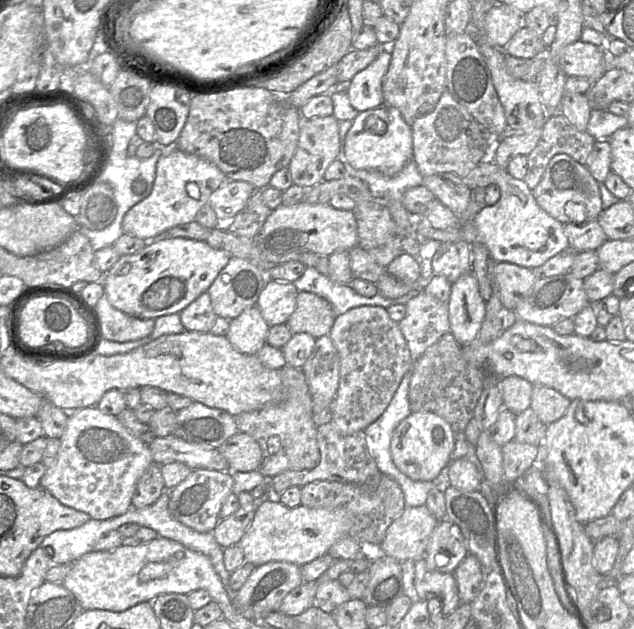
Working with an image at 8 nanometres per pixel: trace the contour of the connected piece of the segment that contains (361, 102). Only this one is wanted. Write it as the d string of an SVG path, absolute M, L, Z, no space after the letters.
M383 48L377 58L350 81L347 94L353 108L358 112L374 109L385 104L382 82L388 71L392 53Z

